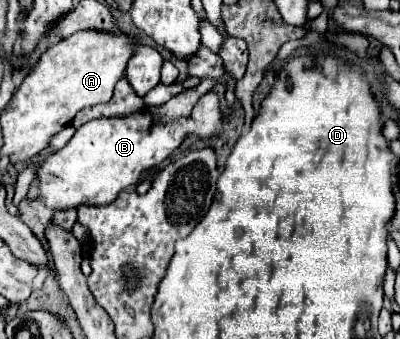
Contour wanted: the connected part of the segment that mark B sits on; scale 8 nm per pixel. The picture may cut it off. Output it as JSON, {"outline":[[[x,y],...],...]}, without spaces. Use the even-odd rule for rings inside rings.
{"outline":[[[214,91],[200,97],[190,117],[170,121],[166,125],[156,123],[146,111],[128,117],[94,119],[82,125],[74,137],[58,151],[48,155],[36,171],[36,183],[28,189],[28,201],[40,199],[52,211],[64,211],[80,205],[108,205],[120,191],[132,187],[140,177],[156,169],[186,137],[194,131],[202,137],[220,131],[220,103]]]}

